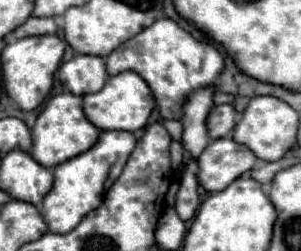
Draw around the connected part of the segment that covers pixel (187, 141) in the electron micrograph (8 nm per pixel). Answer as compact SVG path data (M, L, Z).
M213 87L195 91L195 95L191 95L185 103L185 115L181 119L183 123L181 143L191 153L193 159L197 159L211 141L207 135L207 115L211 107L213 107Z

